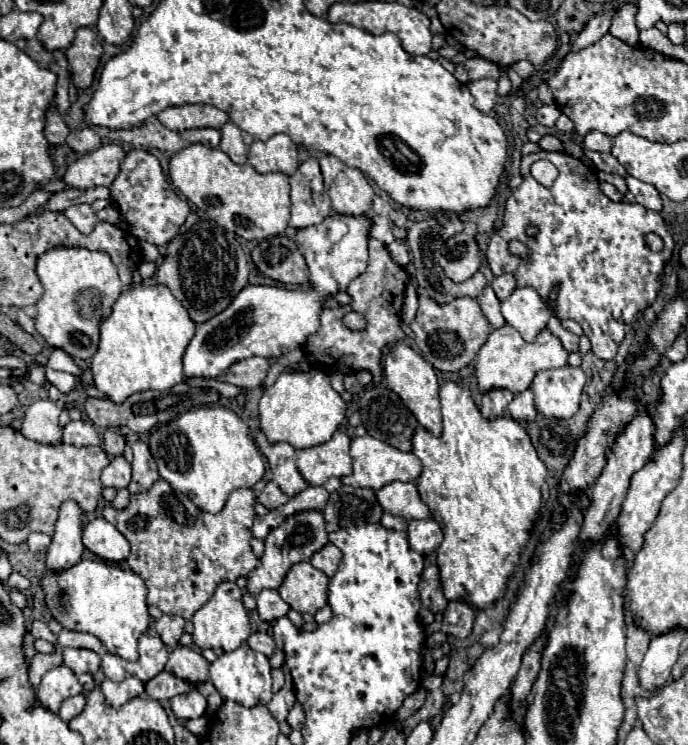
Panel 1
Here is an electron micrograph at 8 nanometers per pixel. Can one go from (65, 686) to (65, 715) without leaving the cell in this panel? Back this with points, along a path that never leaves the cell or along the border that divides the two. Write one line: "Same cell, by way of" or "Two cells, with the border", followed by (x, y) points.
Two cells, with the border (58, 714), (58, 711), (60, 710), (62, 703), (66, 701), (66, 699), (74, 697), (74, 695), (84, 693)

